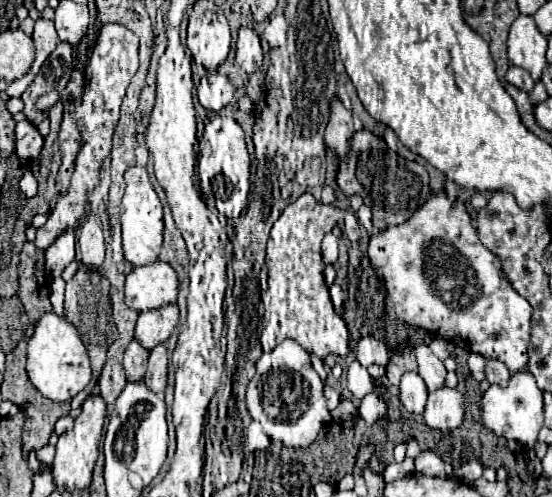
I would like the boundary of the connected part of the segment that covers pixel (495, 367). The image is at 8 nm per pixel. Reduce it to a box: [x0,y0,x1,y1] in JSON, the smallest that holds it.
[486,360,510,386]

